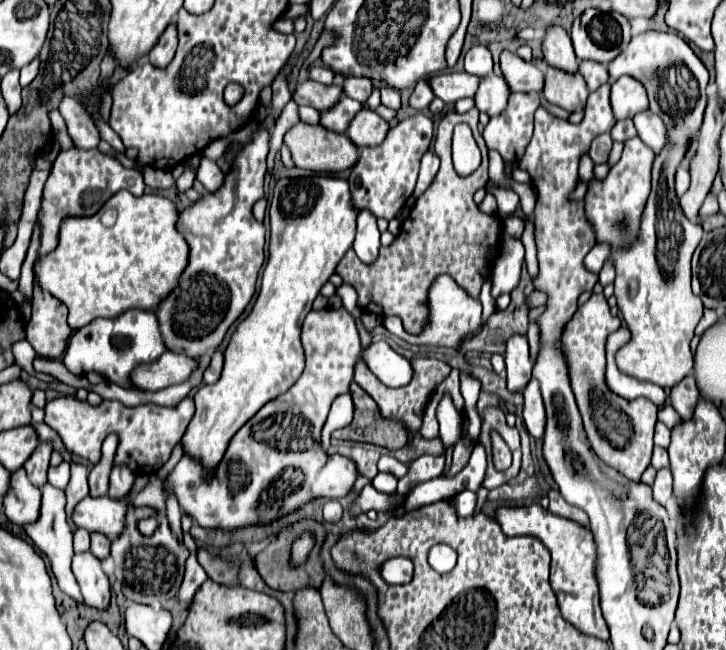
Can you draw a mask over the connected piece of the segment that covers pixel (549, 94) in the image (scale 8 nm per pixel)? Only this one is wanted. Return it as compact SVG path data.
M548 67L542 99L568 111L580 111L586 105L588 89L580 73L566 73L566 71Z

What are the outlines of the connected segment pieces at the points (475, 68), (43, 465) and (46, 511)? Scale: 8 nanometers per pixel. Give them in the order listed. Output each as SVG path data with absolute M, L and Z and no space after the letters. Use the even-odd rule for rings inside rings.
M474 45L464 57L464 69L470 75L486 77L492 73L492 55L484 45Z
M40 441L38 447L34 449L34 455L30 455L30 459L24 463L28 477L36 487L42 487L46 483L46 469L50 465L50 453L52 453L52 443Z
M50 485L42 487L42 507L40 507L40 517L36 519L36 523L28 523L24 527L26 535L34 541L34 545L50 559L50 565L52 565L52 573L60 585L60 589L70 595L74 601L82 603L82 595L80 595L80 587L70 571L70 559L74 555L72 551L72 529L66 521L66 511L64 511L64 505L66 505L66 495L62 489L54 489Z

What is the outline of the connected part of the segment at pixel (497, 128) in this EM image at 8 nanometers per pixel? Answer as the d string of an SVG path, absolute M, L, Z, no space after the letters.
M510 93L510 103L502 115L490 117L484 127L484 141L488 149L496 149L504 161L518 161L532 139L534 111L540 105L540 95Z

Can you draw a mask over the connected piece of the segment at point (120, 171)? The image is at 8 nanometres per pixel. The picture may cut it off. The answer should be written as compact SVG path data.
M72 147L62 151L54 161L52 173L44 187L44 201L40 209L40 227L42 227L42 247L40 255L46 255L56 249L58 243L58 227L68 215L94 215L114 193L120 189L132 191L134 195L142 195L142 173L138 169L126 169L114 155L100 153L98 149L78 149Z

